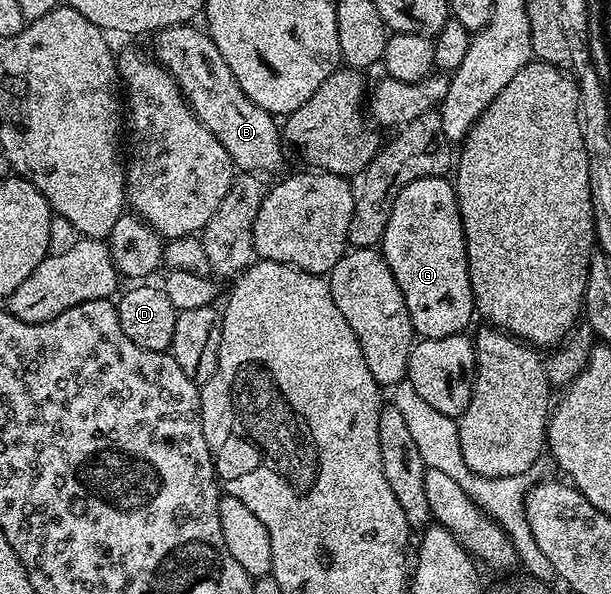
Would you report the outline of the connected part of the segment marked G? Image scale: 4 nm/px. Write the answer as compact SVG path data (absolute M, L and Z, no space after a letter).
M446 176L420 178L400 190L382 235L380 251L392 270L392 278L396 278L396 286L400 286L400 294L404 294L419 337L435 340L467 331L476 309L458 199Z

